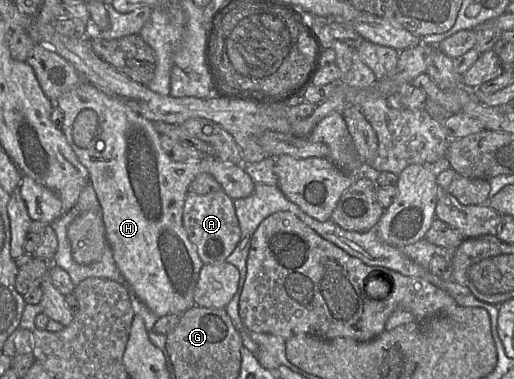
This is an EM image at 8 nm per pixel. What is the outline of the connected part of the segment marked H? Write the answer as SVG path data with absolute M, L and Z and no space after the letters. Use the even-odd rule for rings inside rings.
M83 82L63 94L54 105L63 113L62 131L68 145L88 171L89 182L101 207L106 239L120 273L135 295L158 317L169 314L181 316L195 306L194 290L203 266L197 249L189 240L183 226L183 208L189 185L198 174L208 173L220 184L222 190L235 200L250 196L254 191L255 182L244 171L244 164L224 163L218 158L207 156L201 160L172 160L162 149L161 135L154 128L153 122L109 97L89 82ZM84 109L91 109L97 113L98 127L88 147L80 148L74 143L72 130L77 115ZM98 141L105 143L102 151L96 149Z

